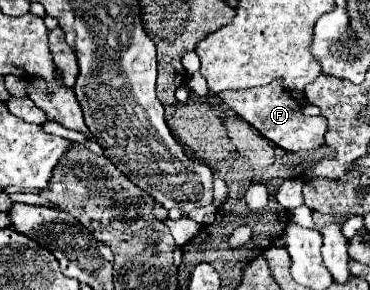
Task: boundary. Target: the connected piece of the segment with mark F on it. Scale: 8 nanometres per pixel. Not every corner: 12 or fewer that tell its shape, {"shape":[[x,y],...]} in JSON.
{"shape":[[282,81],[218,95],[286,151],[324,145],[326,119],[306,117]]}

